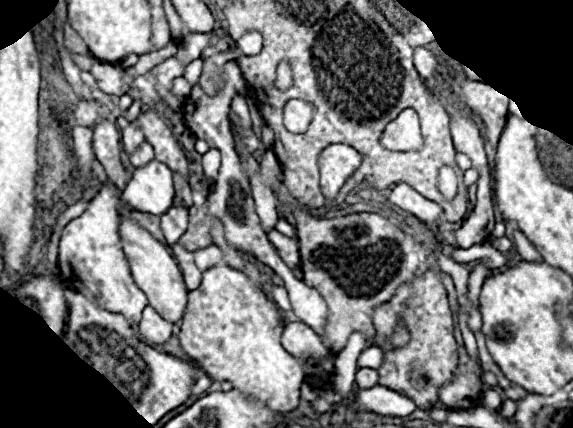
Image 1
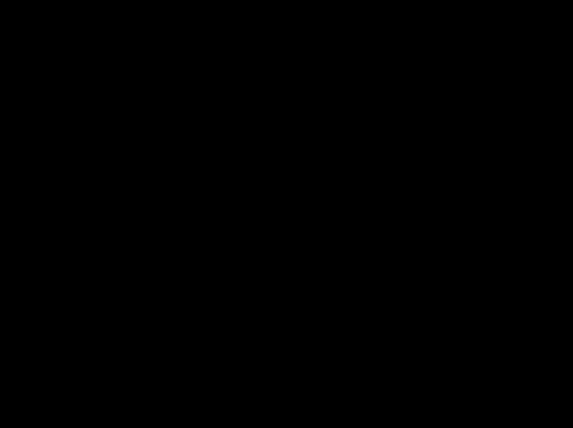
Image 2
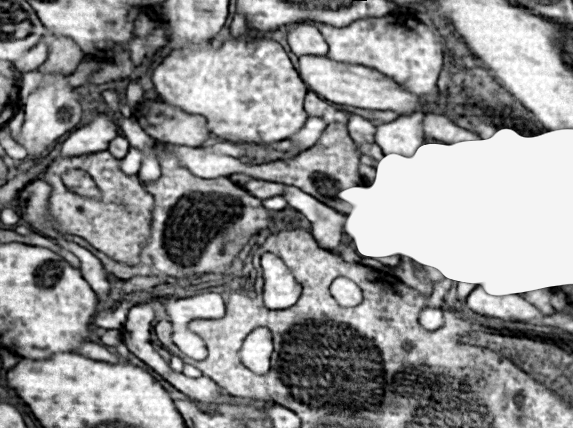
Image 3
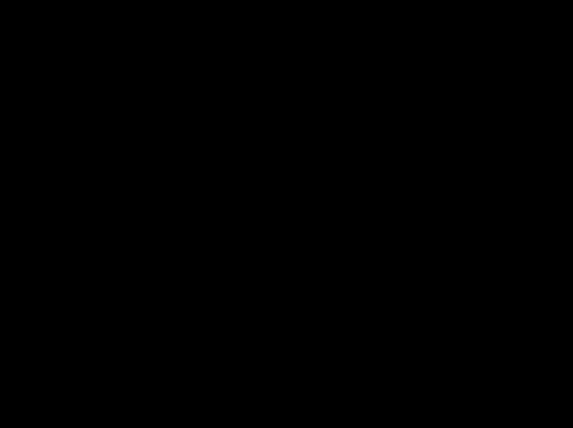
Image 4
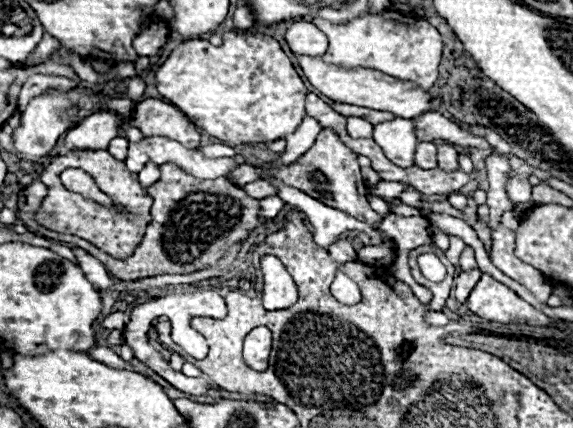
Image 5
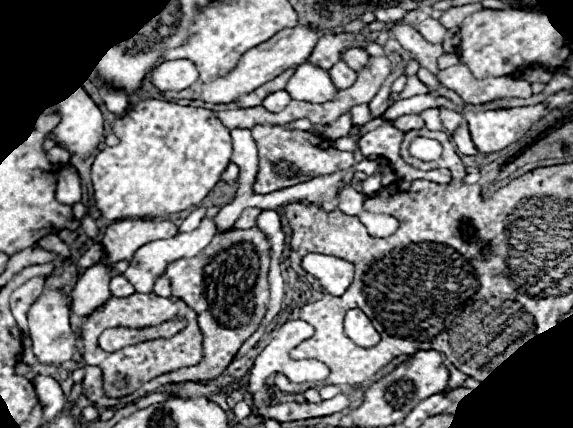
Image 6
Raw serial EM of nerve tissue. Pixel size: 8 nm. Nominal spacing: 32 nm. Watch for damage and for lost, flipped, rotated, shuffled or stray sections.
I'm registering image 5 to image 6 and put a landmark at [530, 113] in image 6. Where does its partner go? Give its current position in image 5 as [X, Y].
[530, 315]

